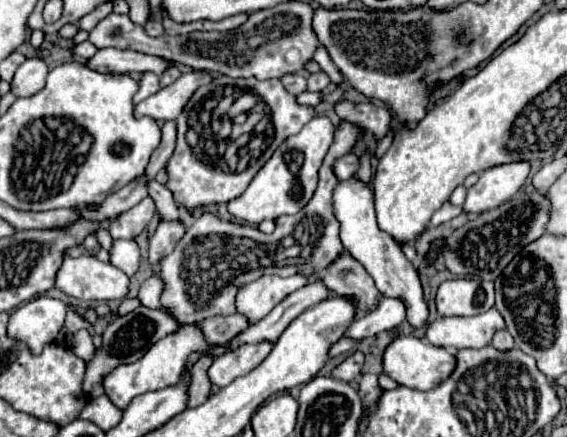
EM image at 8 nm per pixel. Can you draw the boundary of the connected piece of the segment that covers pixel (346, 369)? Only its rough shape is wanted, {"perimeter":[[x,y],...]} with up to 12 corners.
{"perimeter":[[353,352],[331,372],[343,382],[351,382],[361,374],[361,352]]}

